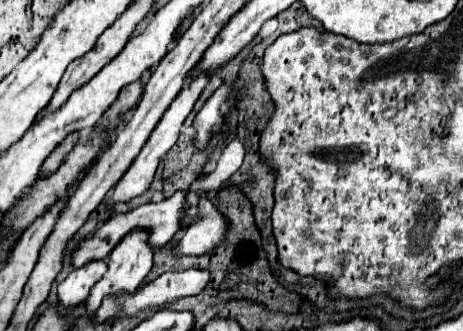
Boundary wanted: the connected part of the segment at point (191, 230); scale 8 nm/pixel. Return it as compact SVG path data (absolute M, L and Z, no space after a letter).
M201 196L199 198L199 216L197 216L195 224L185 230L185 236L177 244L175 254L177 256L207 254L207 252L211 252L211 248L215 248L223 240L225 234L227 234L227 220L223 220L223 216L219 216L217 208L211 204L209 198Z

